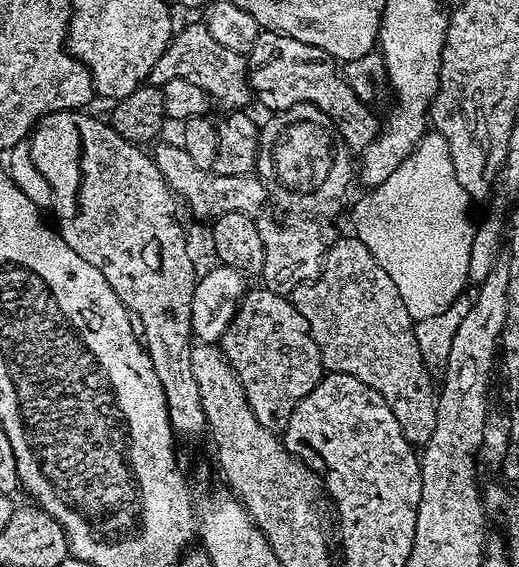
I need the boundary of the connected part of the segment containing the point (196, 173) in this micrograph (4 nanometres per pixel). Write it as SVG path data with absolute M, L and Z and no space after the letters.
M179 144L155 145L154 159L162 177L181 201L192 207L196 216L215 218L222 214L246 214L255 217L266 203L266 189L263 180L255 174L235 176L234 174L218 174L207 168L194 166L190 154Z

